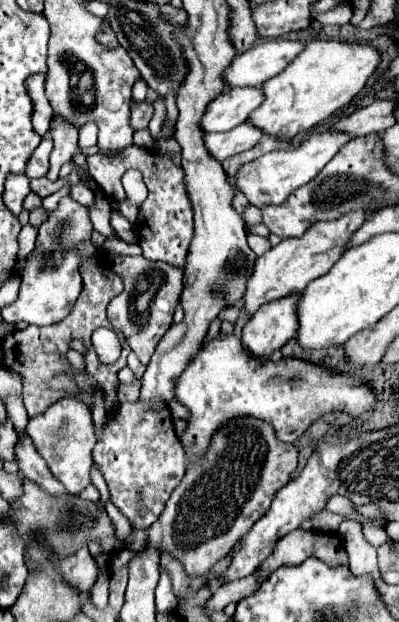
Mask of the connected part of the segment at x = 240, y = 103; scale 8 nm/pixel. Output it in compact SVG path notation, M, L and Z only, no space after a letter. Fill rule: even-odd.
M232 87L210 103L200 125L206 133L230 131L244 123L260 103L264 103L264 91L260 87Z

